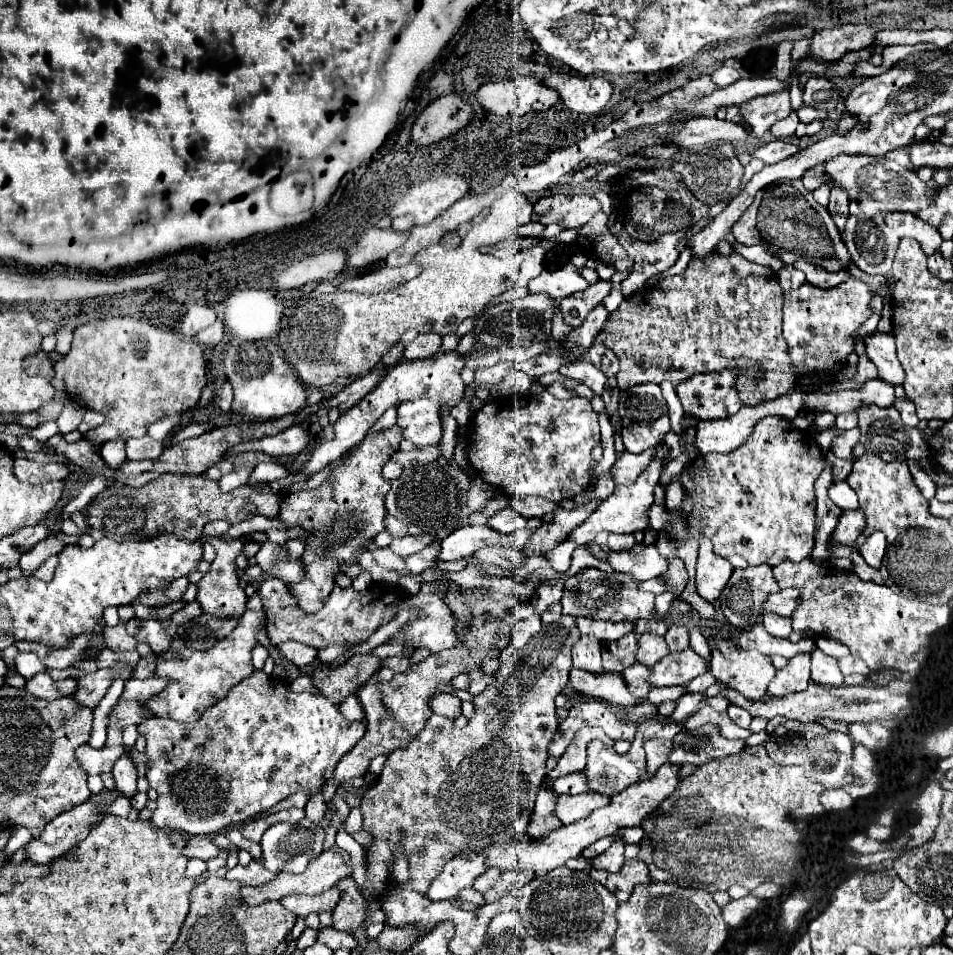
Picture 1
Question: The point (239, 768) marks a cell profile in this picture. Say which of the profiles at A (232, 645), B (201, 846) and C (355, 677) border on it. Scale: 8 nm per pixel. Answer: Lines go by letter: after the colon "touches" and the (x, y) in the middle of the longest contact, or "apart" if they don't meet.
A: touches (187, 721)
B: touches (199, 835)
C: touches (328, 698)

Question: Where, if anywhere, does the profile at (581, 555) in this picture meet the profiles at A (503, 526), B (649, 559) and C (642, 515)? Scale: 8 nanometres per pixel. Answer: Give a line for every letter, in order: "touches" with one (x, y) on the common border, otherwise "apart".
A: apart
B: touches (610, 566)
C: touches (573, 551)

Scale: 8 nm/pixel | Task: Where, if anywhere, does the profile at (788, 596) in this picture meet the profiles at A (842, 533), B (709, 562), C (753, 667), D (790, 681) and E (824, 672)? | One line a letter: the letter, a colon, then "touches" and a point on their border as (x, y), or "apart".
A: apart
B: apart
C: apart
D: apart
E: apart

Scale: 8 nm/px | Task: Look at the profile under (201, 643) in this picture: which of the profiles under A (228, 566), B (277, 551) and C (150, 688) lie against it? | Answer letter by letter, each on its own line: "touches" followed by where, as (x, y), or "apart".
A: touches (220, 616)
B: apart
C: apart

